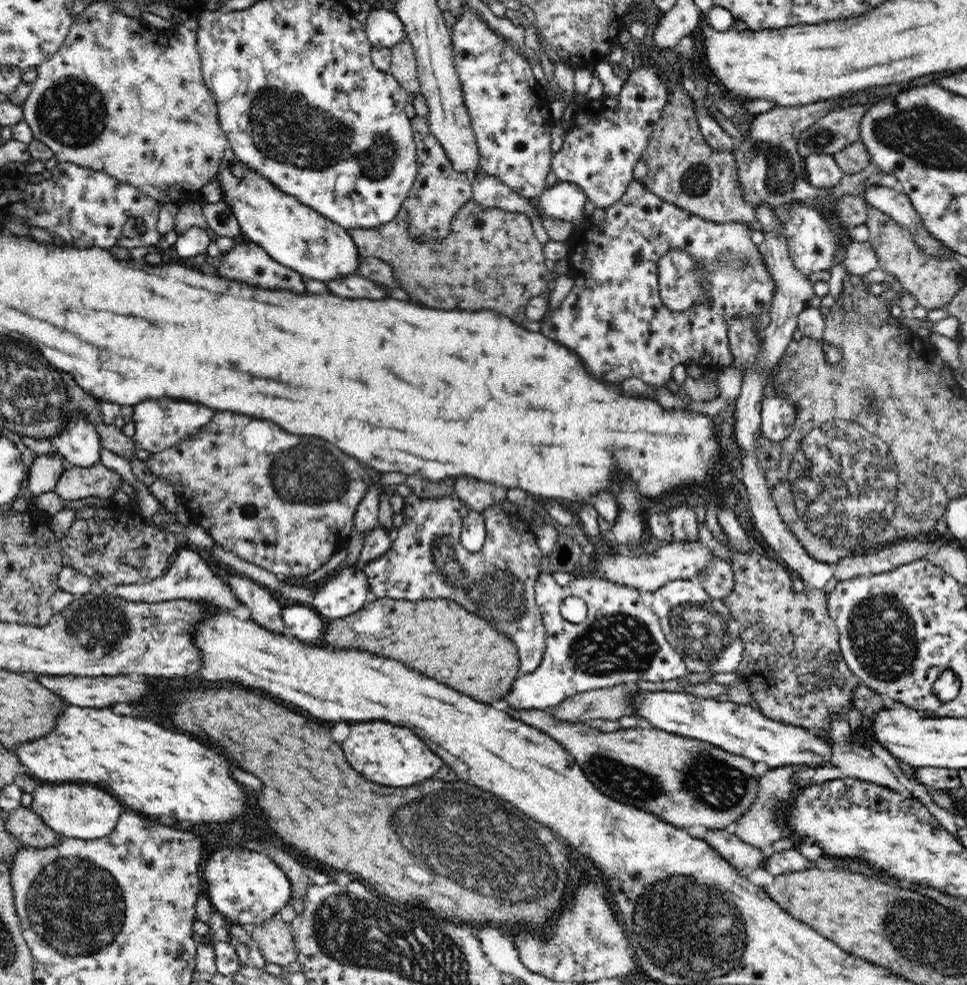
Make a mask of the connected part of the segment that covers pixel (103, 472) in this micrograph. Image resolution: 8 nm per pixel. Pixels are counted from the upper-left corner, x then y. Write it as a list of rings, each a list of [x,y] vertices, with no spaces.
[[[94,463],[86,468],[66,466],[55,486],[56,494],[64,500],[78,500],[88,496],[111,500],[116,489],[122,489],[131,499],[135,497],[135,488],[102,463]]]

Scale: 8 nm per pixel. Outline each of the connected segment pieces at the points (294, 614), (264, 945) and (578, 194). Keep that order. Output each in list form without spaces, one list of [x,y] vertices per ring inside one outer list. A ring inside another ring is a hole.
[[[290,605],[282,609],[284,634],[300,642],[313,642],[325,632],[324,621],[317,611],[307,605]]]
[[[277,917],[260,923],[251,936],[266,962],[288,967],[298,958],[292,930],[291,924]]]
[[[558,181],[544,189],[544,192],[534,201],[540,218],[543,216],[580,225],[586,218],[584,206],[588,195],[574,183]]]

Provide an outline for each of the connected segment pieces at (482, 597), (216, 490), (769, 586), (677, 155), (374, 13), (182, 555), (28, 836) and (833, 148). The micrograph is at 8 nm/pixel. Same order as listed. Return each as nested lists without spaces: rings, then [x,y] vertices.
[[[410,492],[404,497],[404,523],[394,530],[392,546],[388,552],[376,560],[362,566],[374,598],[404,599],[410,602],[432,598],[453,600],[464,606],[468,612],[482,616],[488,624],[492,624],[498,632],[506,634],[517,648],[519,657],[518,675],[532,672],[538,668],[545,651],[546,631],[542,622],[542,613],[538,608],[535,596],[536,580],[542,567],[540,558],[542,549],[536,542],[536,535],[531,524],[518,516],[504,513],[500,504],[485,508],[481,514],[484,518],[486,536],[485,543],[479,552],[469,552],[460,543],[460,532],[464,518],[468,516],[470,508],[456,496],[441,498],[422,498]]]
[[[218,411],[196,436],[184,438],[180,443],[166,451],[157,454],[152,453],[149,460],[144,462],[144,464],[149,468],[150,472],[157,476],[156,478],[164,477],[172,485],[181,484],[180,501],[184,502],[184,504],[190,504],[190,513],[194,517],[194,522],[202,526],[212,536],[216,544],[222,546],[226,551],[233,552],[242,560],[247,560],[273,572],[286,582],[289,582],[291,577],[305,576],[314,572],[314,570],[318,570],[322,564],[328,562],[332,554],[344,546],[344,538],[348,537],[354,528],[353,522],[357,504],[360,504],[360,500],[364,498],[364,494],[368,492],[368,488],[372,484],[372,478],[370,478],[365,465],[360,464],[360,461],[356,458],[346,455],[342,450],[336,448],[334,444],[330,444],[330,442],[326,442],[322,438],[318,438],[318,442],[316,442],[314,436],[290,434],[289,432],[284,432],[284,429],[272,421],[240,413]]]
[[[708,498],[708,500],[706,500],[705,508],[705,519],[709,530],[712,532],[716,540],[720,542],[720,544],[727,546],[733,551],[733,560],[730,562],[730,565],[732,565],[732,569],[734,569],[734,591],[730,595],[724,596],[724,598],[722,598],[722,602],[726,603],[726,607],[730,609],[730,613],[732,613],[732,615],[734,615],[734,617],[740,621],[740,634],[738,634],[738,637],[744,641],[744,652],[742,652],[742,662],[740,662],[740,664],[738,664],[738,668],[734,670],[734,672],[738,675],[738,682],[748,682],[749,688],[751,689],[753,696],[755,696],[755,702],[757,702],[757,706],[759,706],[760,712],[770,717],[772,720],[792,724],[798,727],[804,727],[806,729],[827,735],[831,723],[830,717],[836,713],[836,715],[844,715],[844,718],[847,718],[847,712],[854,708],[851,690],[856,685],[861,684],[860,680],[848,668],[846,661],[843,659],[841,648],[839,647],[838,627],[832,620],[832,617],[829,615],[827,609],[828,595],[826,592],[824,592],[824,590],[818,588],[812,588],[813,590],[810,593],[806,592],[805,590],[799,594],[795,593],[794,590],[792,590],[792,581],[795,576],[788,568],[786,570],[784,565],[780,566],[780,564],[776,564],[776,562],[772,562],[772,560],[764,558],[764,556],[760,556],[760,554],[756,552],[750,551],[750,553],[740,553],[730,546],[728,536],[724,533],[724,531],[722,531],[722,527],[720,527],[718,524],[716,502],[714,502],[714,498]]]
[[[682,84],[668,90],[661,118],[654,124],[648,146],[640,156],[648,165],[643,183],[658,198],[704,220],[750,222],[754,220],[754,206],[743,199],[733,151],[716,152],[708,146],[701,133],[694,104]]]
[[[373,9],[368,13],[365,33],[371,46],[391,48],[406,39],[404,25],[395,11]]]
[[[180,547],[166,572],[160,578],[155,578],[144,584],[132,583],[121,584],[116,588],[112,596],[127,600],[128,602],[157,603],[174,599],[186,599],[192,601],[202,600],[216,607],[232,611],[241,602],[233,592],[231,586],[225,579],[214,575],[207,561],[202,559],[198,553],[188,548]]]
[[[20,806],[6,815],[6,829],[24,847],[44,848],[56,846],[61,836],[43,823],[42,818],[30,808]]]
[[[873,104],[838,108],[820,118],[814,126],[801,132],[797,140],[798,154],[802,157],[814,153],[833,155],[846,145],[860,141],[859,124]]]

